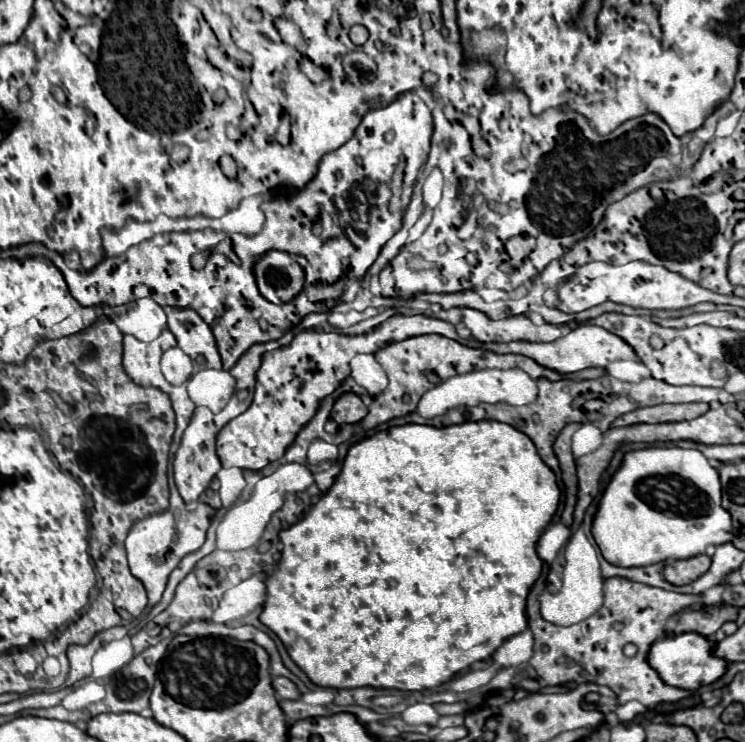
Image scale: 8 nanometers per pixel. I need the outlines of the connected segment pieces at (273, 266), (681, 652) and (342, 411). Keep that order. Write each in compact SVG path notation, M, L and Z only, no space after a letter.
M269 251L255 263L255 279L267 301L287 303L301 293L305 271L289 253Z
M683 633L677 637L663 637L657 639L647 653L647 663L657 671L657 675L673 687L679 689L697 689L699 685L707 685L717 681L727 667L727 661L715 657L713 653L713 643L709 639L703 639L701 635L695 633Z
M343 393L331 411L331 419L337 421L339 425L343 423L357 423L367 415L367 407L363 405L361 397L355 393Z

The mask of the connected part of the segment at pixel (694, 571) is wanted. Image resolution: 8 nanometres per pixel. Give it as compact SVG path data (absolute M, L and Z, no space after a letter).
M697 555L683 561L669 561L663 569L665 581L673 585L687 585L695 579L699 579L711 565L711 559L707 555Z

